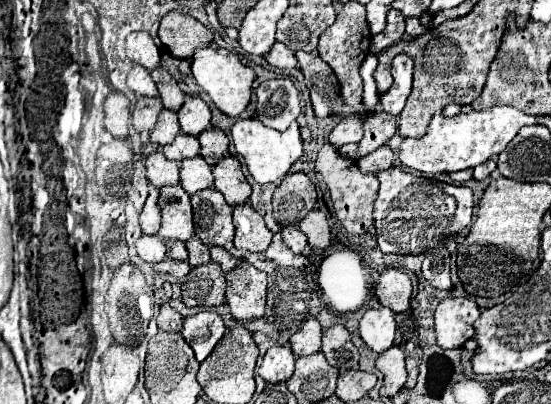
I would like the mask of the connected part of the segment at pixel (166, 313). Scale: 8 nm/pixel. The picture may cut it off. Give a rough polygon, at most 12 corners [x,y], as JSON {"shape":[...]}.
{"shape":[[162,304],[158,328],[166,332],[182,330],[182,316],[172,306]]}

